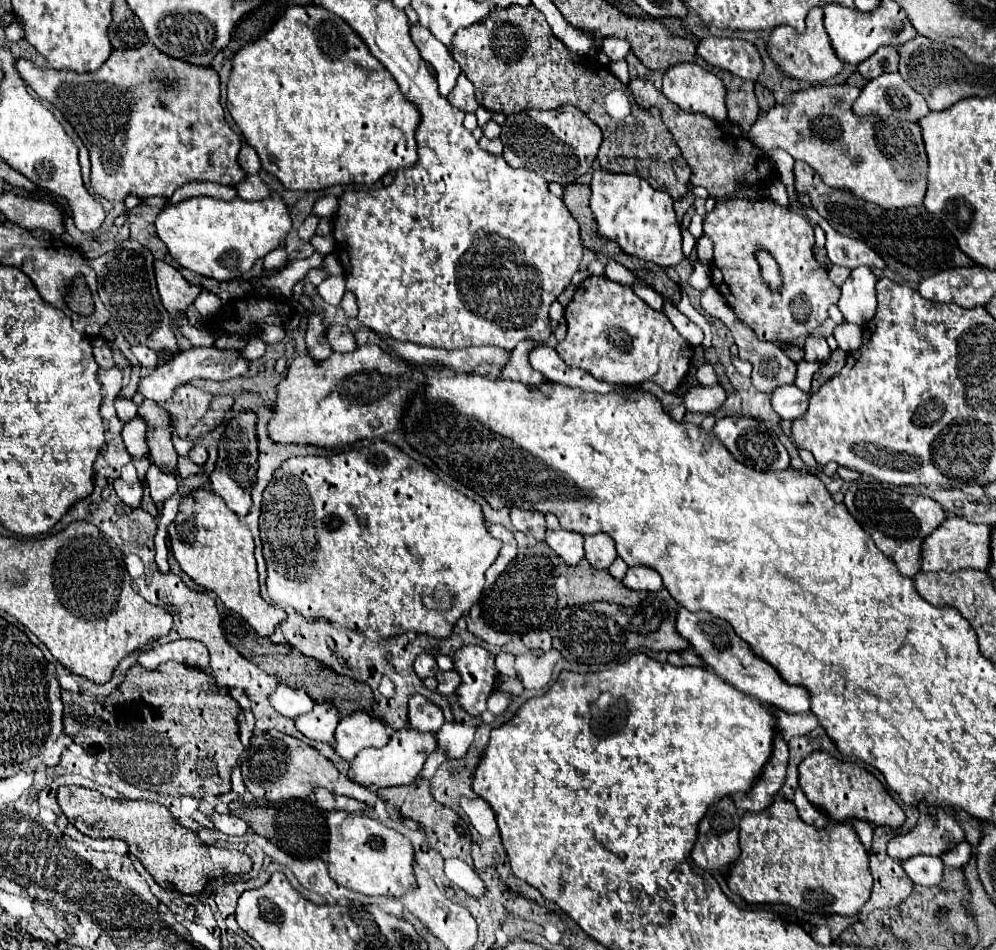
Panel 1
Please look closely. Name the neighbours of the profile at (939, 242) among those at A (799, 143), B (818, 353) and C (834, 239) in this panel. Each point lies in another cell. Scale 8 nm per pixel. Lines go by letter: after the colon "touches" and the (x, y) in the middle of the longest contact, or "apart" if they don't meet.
A: touches (851, 192)
B: apart
C: touches (858, 240)

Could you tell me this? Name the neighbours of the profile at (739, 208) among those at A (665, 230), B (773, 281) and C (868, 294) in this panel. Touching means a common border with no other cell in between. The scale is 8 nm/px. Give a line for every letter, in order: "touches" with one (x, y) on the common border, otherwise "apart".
A: apart
B: touches (761, 272)
C: touches (839, 296)

